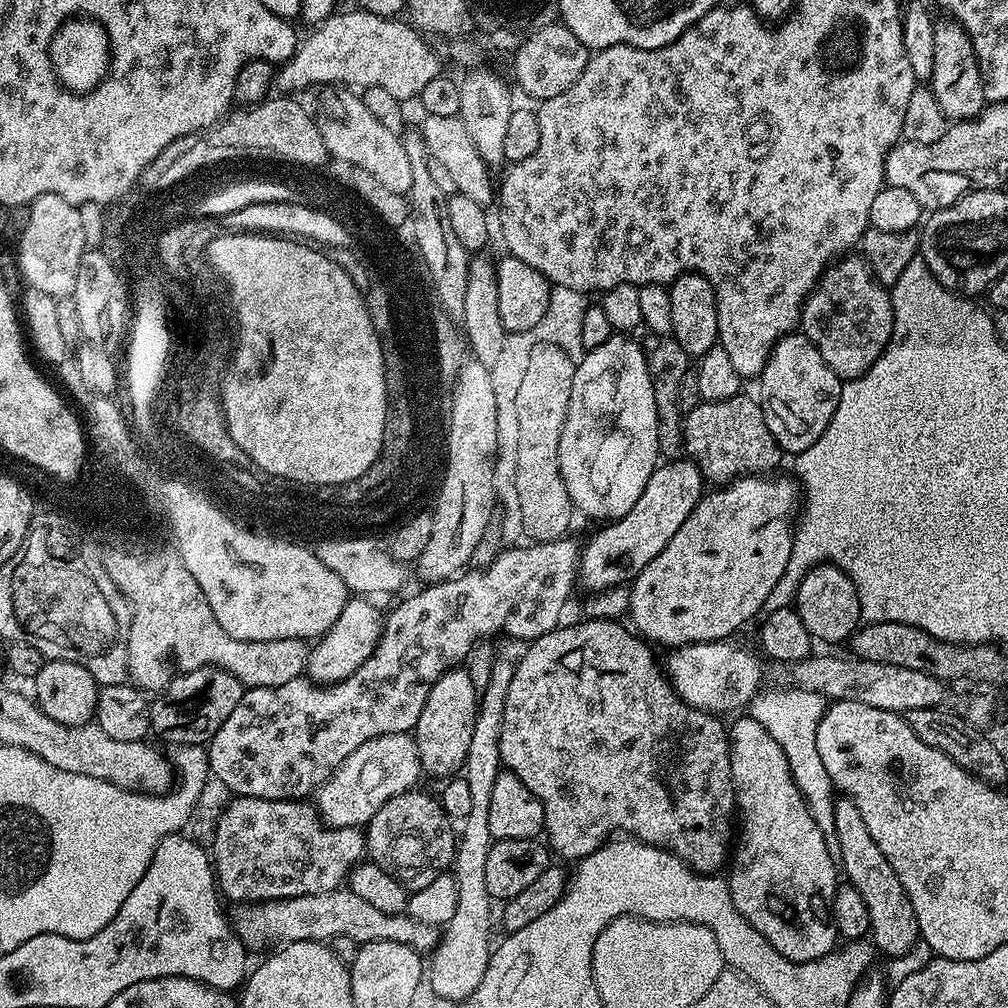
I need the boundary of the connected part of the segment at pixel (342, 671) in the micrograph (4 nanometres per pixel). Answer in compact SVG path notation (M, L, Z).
M368 598L348 599L338 622L334 622L334 626L330 626L330 630L309 647L308 661L304 667L307 679L321 686L337 684L350 678L350 674L354 674L354 670L358 670L358 666L362 666L362 662L374 654L380 635L384 632L385 617L382 612L380 616L372 603Z

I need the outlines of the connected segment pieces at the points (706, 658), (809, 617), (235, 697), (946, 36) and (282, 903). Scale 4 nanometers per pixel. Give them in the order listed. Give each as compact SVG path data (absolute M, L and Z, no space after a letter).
M711 640L710 642L702 642L701 644L682 644L671 649L672 652L668 656L668 664L666 660L666 675L669 680L672 681L673 688L676 689L676 692L681 696L683 700L690 706L694 706L695 708L701 708L703 712L710 712L713 714L725 714L724 712L732 712L735 713L737 710L735 708L740 708L743 706L751 705L753 698L756 697L757 692L761 691L762 685L760 684L764 680L764 668L760 665L761 657L757 655L755 651L747 652L744 648L739 648L738 645L732 644L733 642L729 642L728 640Z
M819 564L806 573L796 591L794 607L810 635L828 644L847 641L862 624L858 590L851 578L833 564Z
M216 665L202 666L177 676L163 692L151 701L152 732L160 735L168 746L178 744L203 744L218 734L222 722L230 718L234 706L242 702L246 689L233 672Z
M952 18L944 19L948 20L939 19L935 23L934 63L928 82L949 121L975 119L988 104L985 98L984 80L981 78L980 63L977 62L972 39L969 38L963 25Z
M337 890L335 892L323 892L322 894L310 894L299 896L289 900L265 900L263 904L246 904L235 909L236 917L231 917L230 923L245 949L260 948L263 944L279 945L281 942L293 940L318 940L330 942L334 938L354 938L354 942L369 944L370 942L402 942L402 946L410 946L415 952L421 954L431 953L432 949L440 942L441 933L437 925L418 922L407 914L390 914L387 916L382 910L377 910L371 902L358 898L350 890Z

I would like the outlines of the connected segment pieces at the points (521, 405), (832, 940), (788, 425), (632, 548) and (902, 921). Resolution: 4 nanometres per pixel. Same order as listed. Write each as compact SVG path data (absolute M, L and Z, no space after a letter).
M539 343L533 347L529 354L529 365L526 369L526 374L523 375L521 384L518 387L518 394L515 401L515 409L517 416L514 421L514 448L516 444L516 504L520 507L520 524L524 527L524 532L532 542L543 542L546 540L558 540L565 535L564 532L572 524L572 516L574 517L574 509L572 507L572 499L570 494L566 494L566 482L562 482L562 474L558 466L558 442L562 434L562 426L566 418L566 410L568 409L568 402L570 400L570 390L572 389L572 379L576 373L576 364L574 360L567 355L562 349L556 345Z
M740 714L728 728L730 770L736 787L738 809L738 843L730 860L732 873L727 873L728 889L737 910L788 960L810 962L822 958L838 944L836 924L832 920L832 899L838 883L838 869L830 862L830 850L822 842L822 830L810 814L794 778L782 746L751 714Z
M803 334L786 335L776 343L766 366L760 371L758 383L760 383L758 403L764 412L766 426L770 426L770 434L774 434L774 438L785 453L799 454L802 450L814 446L814 442L822 438L822 430L830 426L830 418L834 418L834 410L838 410L842 381L834 374L834 370L830 370L826 358L818 354L814 342L807 340Z
M672 458L661 463L650 474L642 498L624 516L605 523L592 537L583 541L578 569L579 587L588 588L589 593L601 592L607 588L618 588L636 579L648 563L678 534L682 522L690 516L694 506L705 491L706 481L700 467L691 458Z
M845 796L837 799L834 820L838 843L842 849L843 875L848 875L845 876L847 883L852 884L858 894L862 894L866 910L870 914L871 943L879 951L881 948L888 958L906 954L920 939L920 927L914 906L910 906L910 898L906 898L906 890L902 890L902 882L898 882L898 874L894 874L890 862L886 862L886 854L882 854L882 850L879 850L870 836L862 814L851 799Z

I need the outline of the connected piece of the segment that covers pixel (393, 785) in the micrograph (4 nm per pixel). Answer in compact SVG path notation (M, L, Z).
M399 732L362 742L350 758L334 770L334 774L316 789L314 803L320 819L330 828L363 829L398 794L415 789L422 777L420 751L415 735Z

